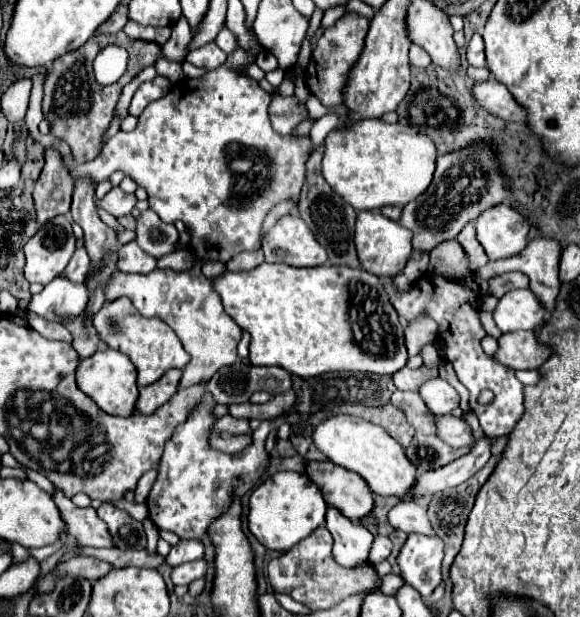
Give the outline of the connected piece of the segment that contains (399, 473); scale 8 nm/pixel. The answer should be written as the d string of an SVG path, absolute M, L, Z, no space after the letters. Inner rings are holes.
M335 415L315 427L313 441L317 449L327 455L329 461L359 473L377 495L401 499L413 489L417 481L417 467L409 463L405 449L383 427L369 423L361 417Z

